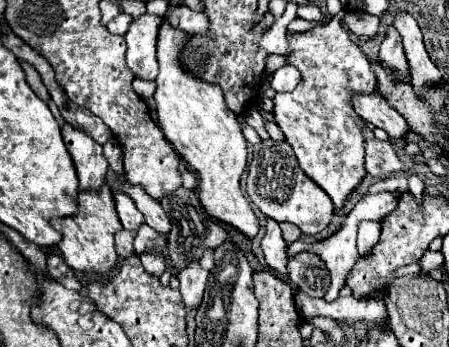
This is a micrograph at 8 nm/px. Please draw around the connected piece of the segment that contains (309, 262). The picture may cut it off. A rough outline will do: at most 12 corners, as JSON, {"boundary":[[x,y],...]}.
{"boundary":[[311,252],[289,258],[289,280],[311,298],[325,296],[331,274]]}

